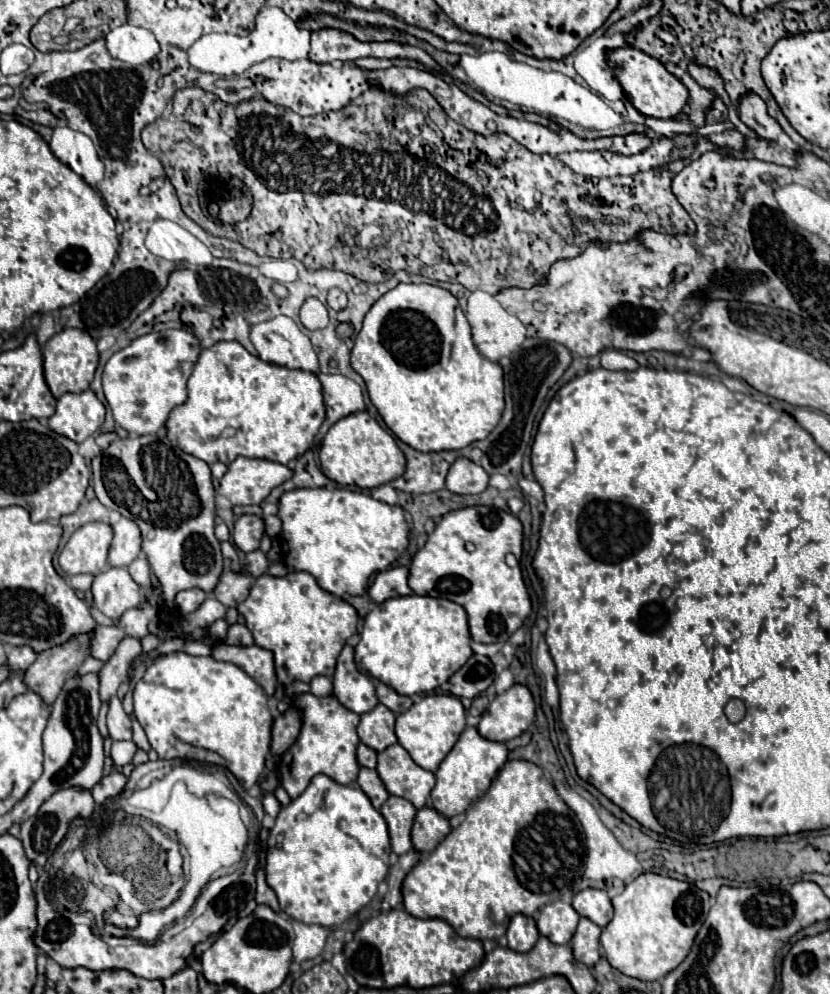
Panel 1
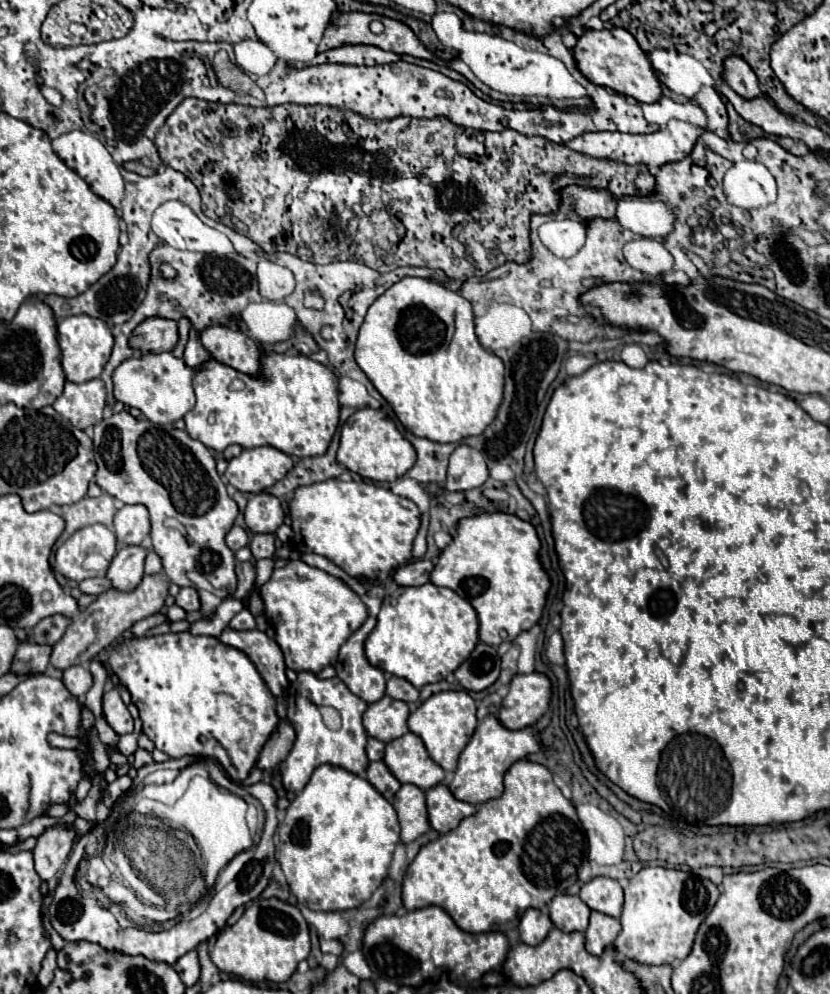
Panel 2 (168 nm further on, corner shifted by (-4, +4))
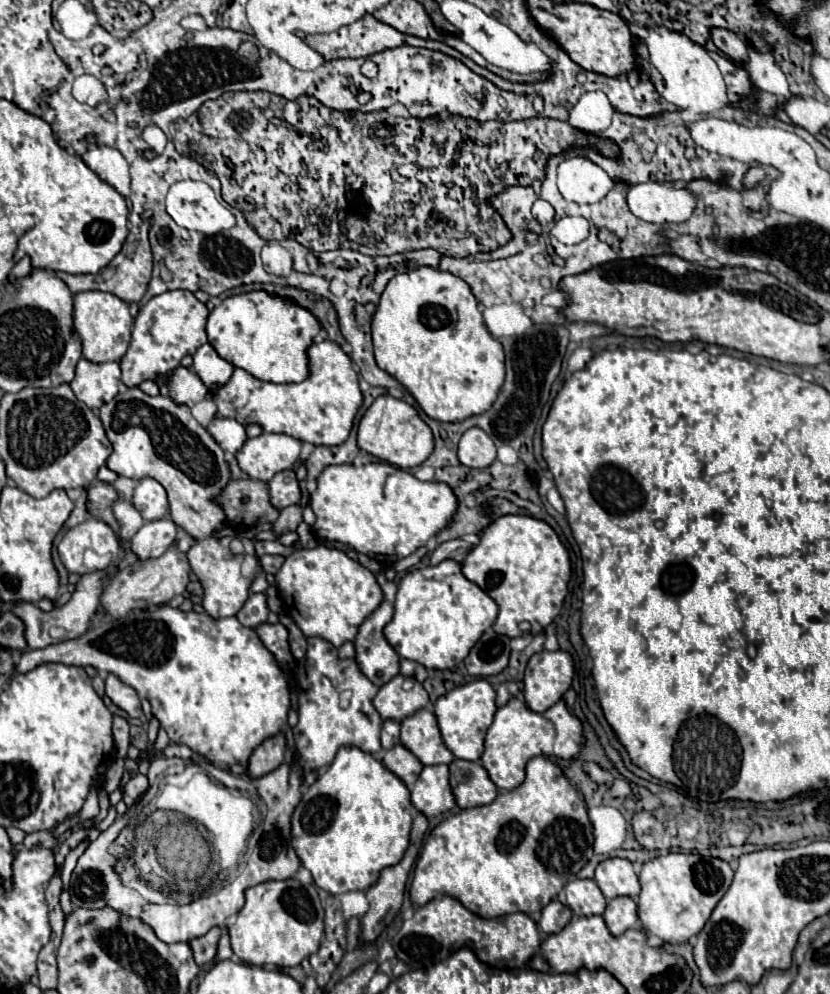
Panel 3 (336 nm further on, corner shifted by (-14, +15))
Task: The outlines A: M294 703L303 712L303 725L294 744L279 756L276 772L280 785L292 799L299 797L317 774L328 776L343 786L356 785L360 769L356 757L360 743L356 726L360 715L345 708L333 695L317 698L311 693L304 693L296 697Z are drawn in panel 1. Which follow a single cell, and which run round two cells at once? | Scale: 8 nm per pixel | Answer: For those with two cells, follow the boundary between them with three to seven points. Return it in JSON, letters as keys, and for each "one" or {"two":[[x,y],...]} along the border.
{"A":"one"}

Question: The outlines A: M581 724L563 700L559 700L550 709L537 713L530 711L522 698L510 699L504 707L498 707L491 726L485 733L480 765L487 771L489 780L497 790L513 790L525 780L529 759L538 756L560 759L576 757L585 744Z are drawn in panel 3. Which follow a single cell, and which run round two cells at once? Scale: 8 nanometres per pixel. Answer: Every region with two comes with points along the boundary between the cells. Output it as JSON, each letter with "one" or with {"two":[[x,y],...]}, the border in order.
{"A":"one"}

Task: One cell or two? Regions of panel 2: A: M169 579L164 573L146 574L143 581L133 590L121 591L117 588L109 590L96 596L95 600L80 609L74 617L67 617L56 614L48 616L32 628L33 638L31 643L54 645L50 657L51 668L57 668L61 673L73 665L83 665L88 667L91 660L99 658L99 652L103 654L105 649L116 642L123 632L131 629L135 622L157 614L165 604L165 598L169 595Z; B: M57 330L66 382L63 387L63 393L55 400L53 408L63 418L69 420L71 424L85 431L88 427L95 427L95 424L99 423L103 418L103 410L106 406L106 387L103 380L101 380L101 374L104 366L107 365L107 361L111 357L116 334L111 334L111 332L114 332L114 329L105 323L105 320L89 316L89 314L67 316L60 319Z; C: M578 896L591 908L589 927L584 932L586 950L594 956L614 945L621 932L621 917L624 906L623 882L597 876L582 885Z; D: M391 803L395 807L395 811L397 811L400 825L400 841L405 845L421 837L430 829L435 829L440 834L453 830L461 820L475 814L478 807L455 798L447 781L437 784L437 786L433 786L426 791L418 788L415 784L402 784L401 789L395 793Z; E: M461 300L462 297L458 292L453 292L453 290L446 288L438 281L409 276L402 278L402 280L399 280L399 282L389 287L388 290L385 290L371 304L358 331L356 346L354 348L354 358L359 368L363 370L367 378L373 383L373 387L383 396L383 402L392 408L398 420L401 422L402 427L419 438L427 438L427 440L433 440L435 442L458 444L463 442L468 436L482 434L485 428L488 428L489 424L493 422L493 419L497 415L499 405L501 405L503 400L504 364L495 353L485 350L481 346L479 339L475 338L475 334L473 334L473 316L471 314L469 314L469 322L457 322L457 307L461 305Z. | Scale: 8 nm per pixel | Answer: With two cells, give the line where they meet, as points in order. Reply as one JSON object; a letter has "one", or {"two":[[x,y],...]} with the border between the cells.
{"A":{"two":[[72,617],[71,623],[53,644]]},"B":{"two":[[100,377],[82,382],[66,381]]},"C":{"two":[[591,911],[600,911],[617,919]]},"D":{"two":[[426,791],[426,810],[428,821],[432,828]]},"E":"one"}

